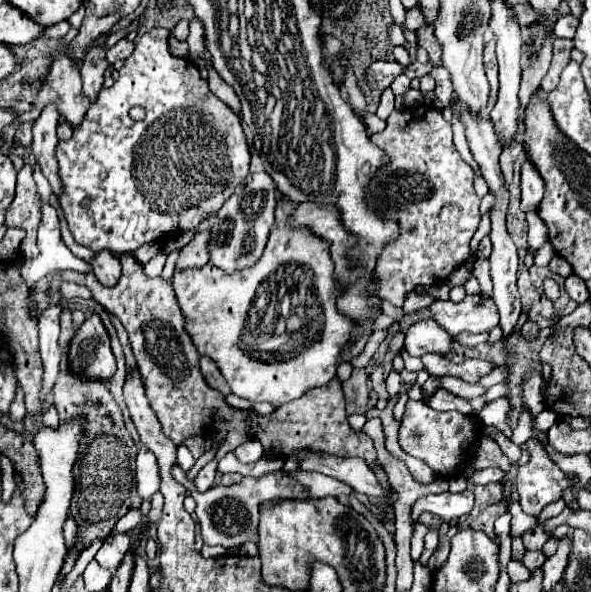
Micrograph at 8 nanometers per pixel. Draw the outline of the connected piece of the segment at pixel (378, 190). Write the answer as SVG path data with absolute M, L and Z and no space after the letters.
M432 105L394 109L386 119L386 129L382 133L372 133L370 141L386 151L388 165L382 165L370 179L364 201L382 219L394 219L400 227L400 233L382 249L380 257L376 259L376 279L368 283L364 293L374 291L374 295L378 295L382 301L390 301L392 305L400 307L404 295L416 285L434 285L438 281L446 281L456 267L464 265L472 257L470 241L482 217L478 209L480 199L474 191L474 171L456 151L452 143L452 125L444 119L440 109Z

